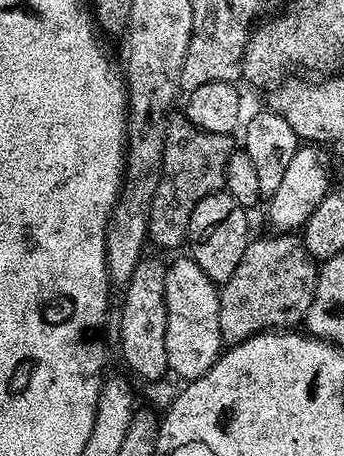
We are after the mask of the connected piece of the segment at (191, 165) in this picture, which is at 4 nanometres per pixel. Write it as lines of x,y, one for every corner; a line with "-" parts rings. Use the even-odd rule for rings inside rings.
172,116
165,122
161,181
156,187
150,208
148,237
162,249
178,249
187,244
192,211
200,199
223,192
230,156
236,152
234,137
229,133
209,133
198,129
185,116

